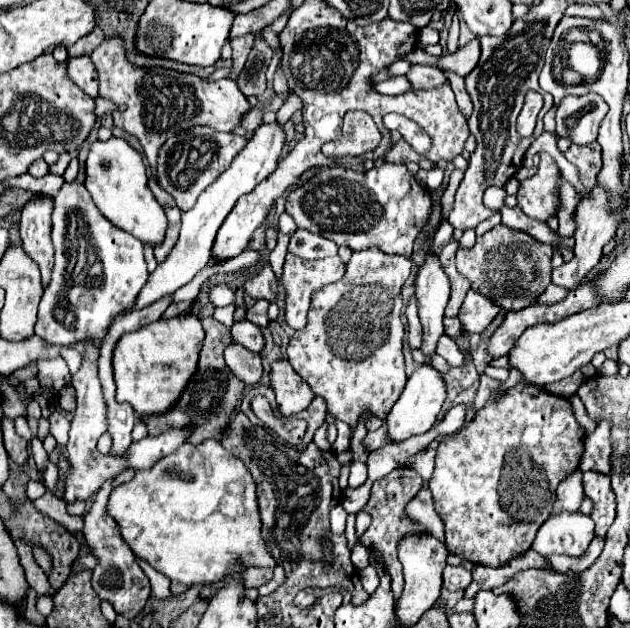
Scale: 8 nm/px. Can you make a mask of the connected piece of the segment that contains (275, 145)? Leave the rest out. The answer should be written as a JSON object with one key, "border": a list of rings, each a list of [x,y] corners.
{"border":[[[279,121],[269,125],[259,125],[251,137],[251,141],[239,151],[239,155],[231,161],[227,171],[221,173],[219,179],[215,179],[197,199],[197,203],[183,213],[183,227],[177,245],[169,253],[169,257],[149,275],[147,285],[143,287],[143,293],[139,293],[139,303],[135,303],[133,309],[141,309],[143,305],[149,305],[151,301],[157,301],[163,295],[173,295],[179,287],[189,283],[207,263],[211,257],[211,245],[215,241],[215,233],[219,231],[219,225],[225,221],[227,213],[231,213],[237,199],[249,191],[253,191],[263,179],[267,179],[279,163],[281,151],[285,145],[285,131]]]}

